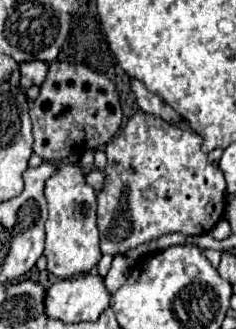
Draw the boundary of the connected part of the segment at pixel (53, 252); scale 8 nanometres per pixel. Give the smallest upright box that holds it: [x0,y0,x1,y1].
[45,163,101,279]

